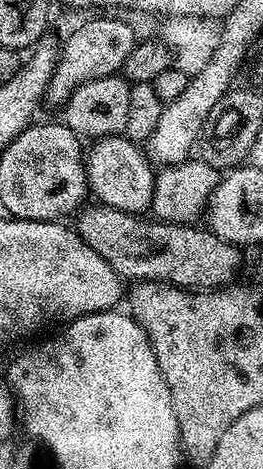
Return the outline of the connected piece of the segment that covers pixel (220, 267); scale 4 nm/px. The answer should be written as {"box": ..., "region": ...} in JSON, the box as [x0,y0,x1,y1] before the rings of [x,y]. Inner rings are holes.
{"box":[76,204,239,288],"region":[[[86,204],[77,211],[78,226],[76,233],[82,242],[102,256],[107,264],[118,273],[123,280],[139,280],[144,282],[161,282],[179,288],[216,288],[234,274],[238,266],[239,247],[230,242],[220,240],[209,229],[197,230],[194,224],[179,224],[177,222],[159,222],[146,216],[126,214],[115,206],[101,204]]]}

